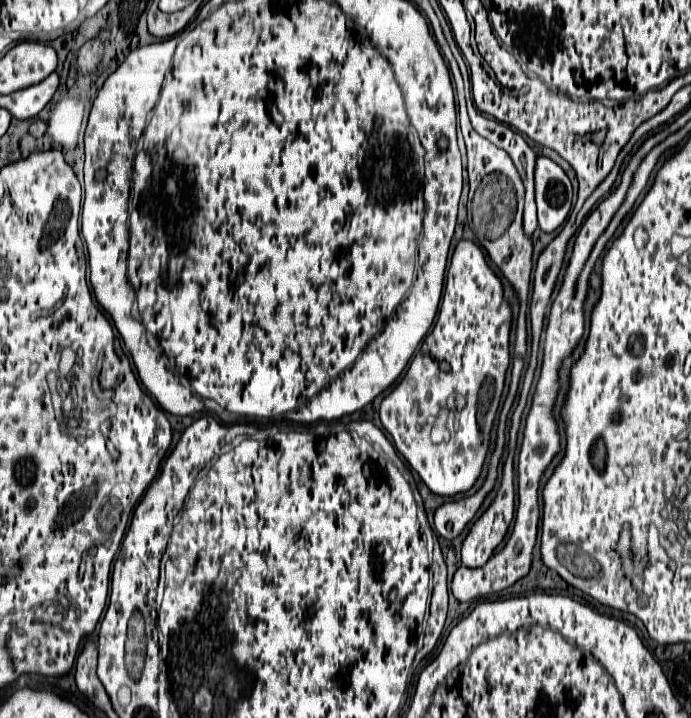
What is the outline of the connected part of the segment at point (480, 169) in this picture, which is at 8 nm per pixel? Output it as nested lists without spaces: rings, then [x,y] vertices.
[[[459,111],[459,125],[461,125],[461,131],[463,131],[465,145],[467,145],[469,183],[477,187],[479,181],[489,173],[503,173],[509,179],[509,175],[505,173],[507,171],[505,167],[511,167],[509,155],[503,149],[489,143],[487,139],[483,139],[481,135],[477,135],[473,131],[465,111]]]

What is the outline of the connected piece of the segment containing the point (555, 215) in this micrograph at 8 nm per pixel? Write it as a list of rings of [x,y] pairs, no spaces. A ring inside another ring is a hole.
[[[549,157],[535,161],[535,203],[541,231],[561,227],[573,207],[573,187],[565,171]]]

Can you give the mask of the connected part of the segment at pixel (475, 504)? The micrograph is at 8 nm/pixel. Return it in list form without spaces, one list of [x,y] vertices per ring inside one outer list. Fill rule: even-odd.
[[[485,481],[483,487],[477,489],[473,495],[453,499],[453,501],[447,501],[441,507],[437,507],[437,511],[433,515],[435,531],[445,539],[455,539],[467,527],[467,523],[471,523],[475,519],[475,513],[481,507],[489,489],[491,489],[491,483]]]

